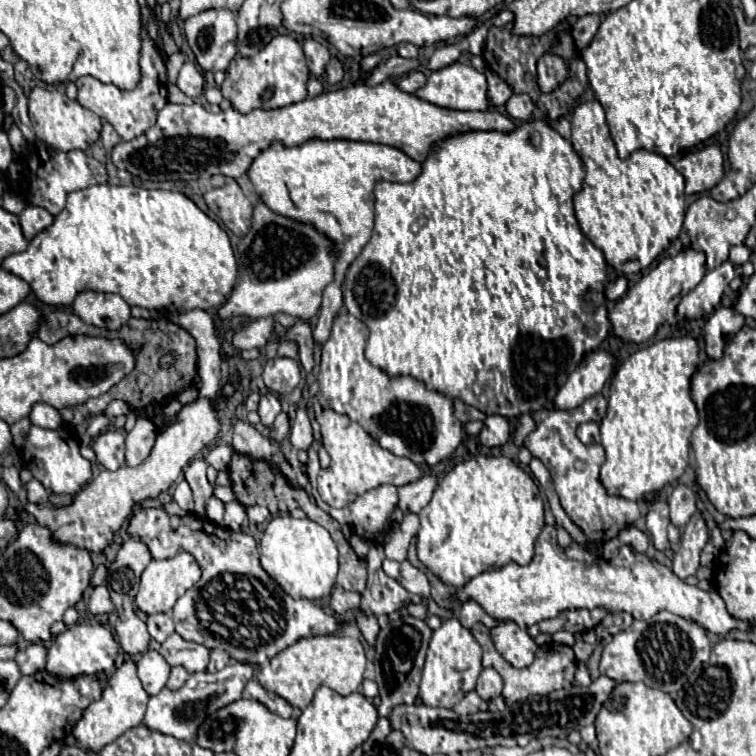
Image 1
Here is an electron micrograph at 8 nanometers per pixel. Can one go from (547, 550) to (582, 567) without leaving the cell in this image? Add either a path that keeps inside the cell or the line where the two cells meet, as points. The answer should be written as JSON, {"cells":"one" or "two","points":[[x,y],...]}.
{"cells":"one","points":[[572,563]]}

